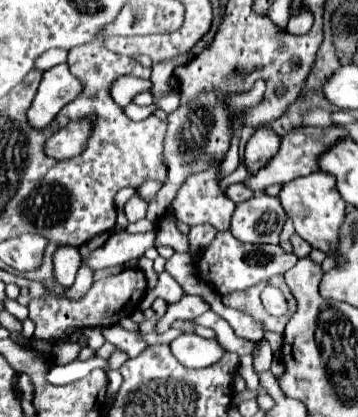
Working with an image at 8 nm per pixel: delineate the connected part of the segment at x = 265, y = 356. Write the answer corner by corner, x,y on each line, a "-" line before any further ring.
261,340
261,352
259,352
259,358
253,362
255,370
257,370
257,372
259,372
259,370
269,370
272,360
273,352
271,352
271,348
269,348
267,340

